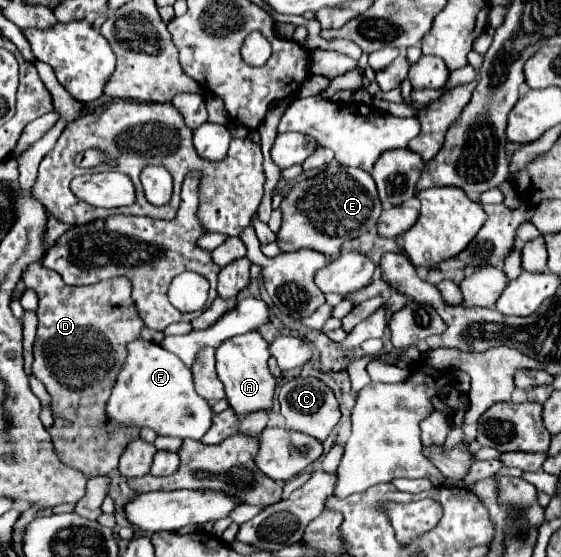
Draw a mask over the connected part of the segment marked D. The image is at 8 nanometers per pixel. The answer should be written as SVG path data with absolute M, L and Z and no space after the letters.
M40 261L26 267L22 281L26 287L34 289L40 297L32 373L44 383L46 391L52 397L54 425L48 429L48 433L52 437L54 451L64 465L84 473L86 477L108 475L118 467L118 459L128 447L128 443L140 437L140 429L118 429L110 437L102 429L102 425L106 423L104 405L110 397L112 385L116 381L116 373L126 357L126 343L138 339L140 329L144 327L144 321L138 317L134 303L130 299L130 281L122 277L122 279L102 281L90 287L70 287L62 281L62 277L58 277L58 273L46 269Z

